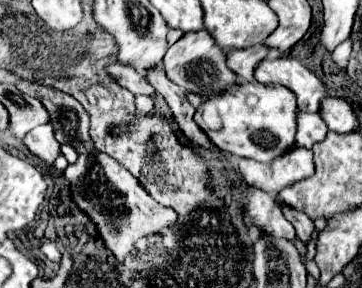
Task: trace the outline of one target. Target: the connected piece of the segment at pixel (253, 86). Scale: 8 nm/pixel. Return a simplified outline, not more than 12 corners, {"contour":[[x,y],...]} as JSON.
{"contour":[[240,81],[194,119],[220,151],[266,163],[296,143],[296,95]]}

